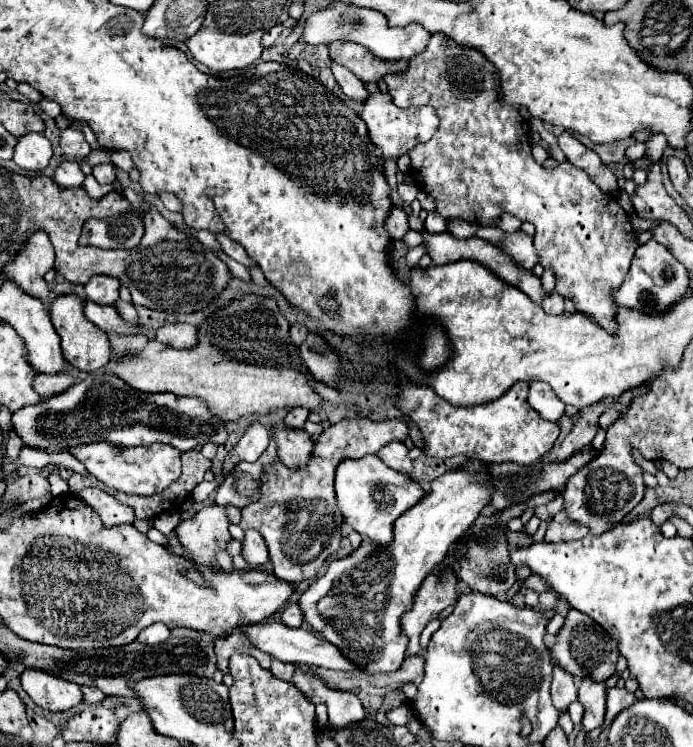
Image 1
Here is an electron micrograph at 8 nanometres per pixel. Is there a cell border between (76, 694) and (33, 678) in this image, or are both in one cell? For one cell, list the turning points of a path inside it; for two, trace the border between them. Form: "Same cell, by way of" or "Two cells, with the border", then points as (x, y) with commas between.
Same cell, by way of (60, 698), (51, 682)

